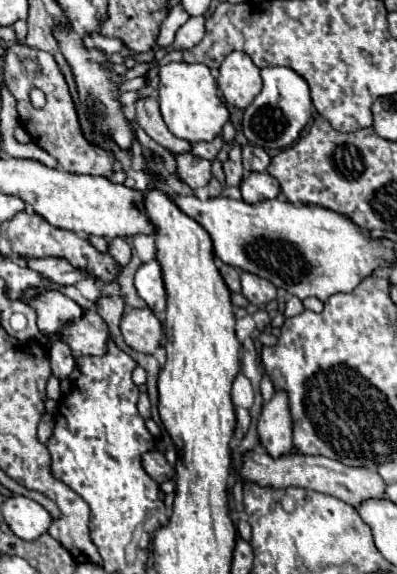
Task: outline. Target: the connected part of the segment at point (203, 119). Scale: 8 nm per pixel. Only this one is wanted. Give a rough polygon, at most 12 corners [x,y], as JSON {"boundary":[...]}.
{"boundary":[[206,65],[160,69],[160,111],[190,143],[212,141],[230,113]]}

